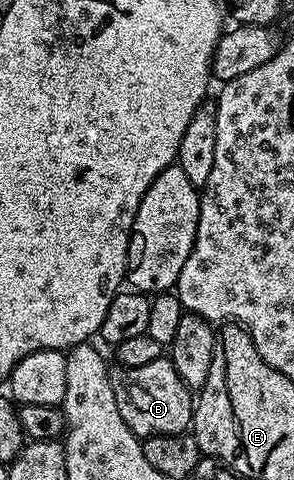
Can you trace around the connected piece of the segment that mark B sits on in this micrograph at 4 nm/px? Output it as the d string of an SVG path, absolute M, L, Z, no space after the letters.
M164 356L153 360L153 364L145 364L141 368L115 368L111 372L113 392L117 396L117 408L121 412L121 420L129 424L131 431L140 440L152 438L154 434L182 434L191 425L193 413L193 394L187 385L177 376L177 368L173 368L170 357Z

